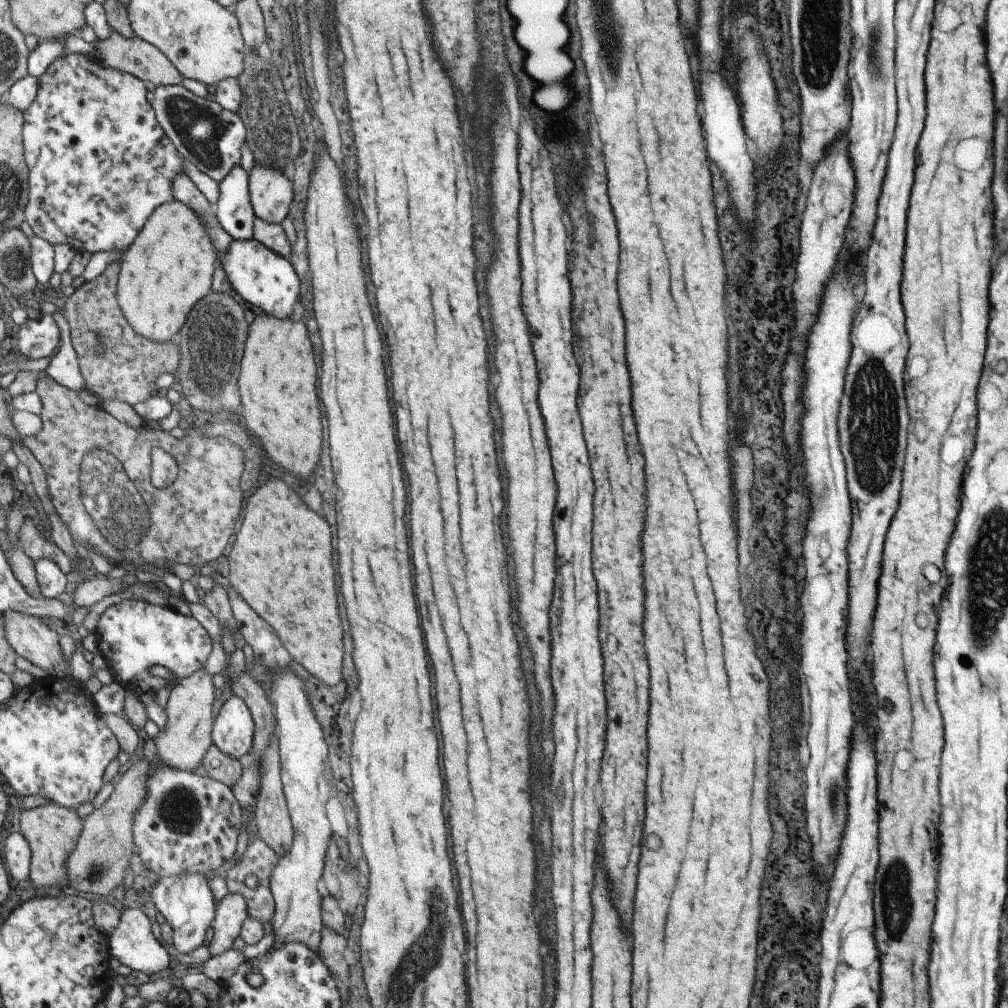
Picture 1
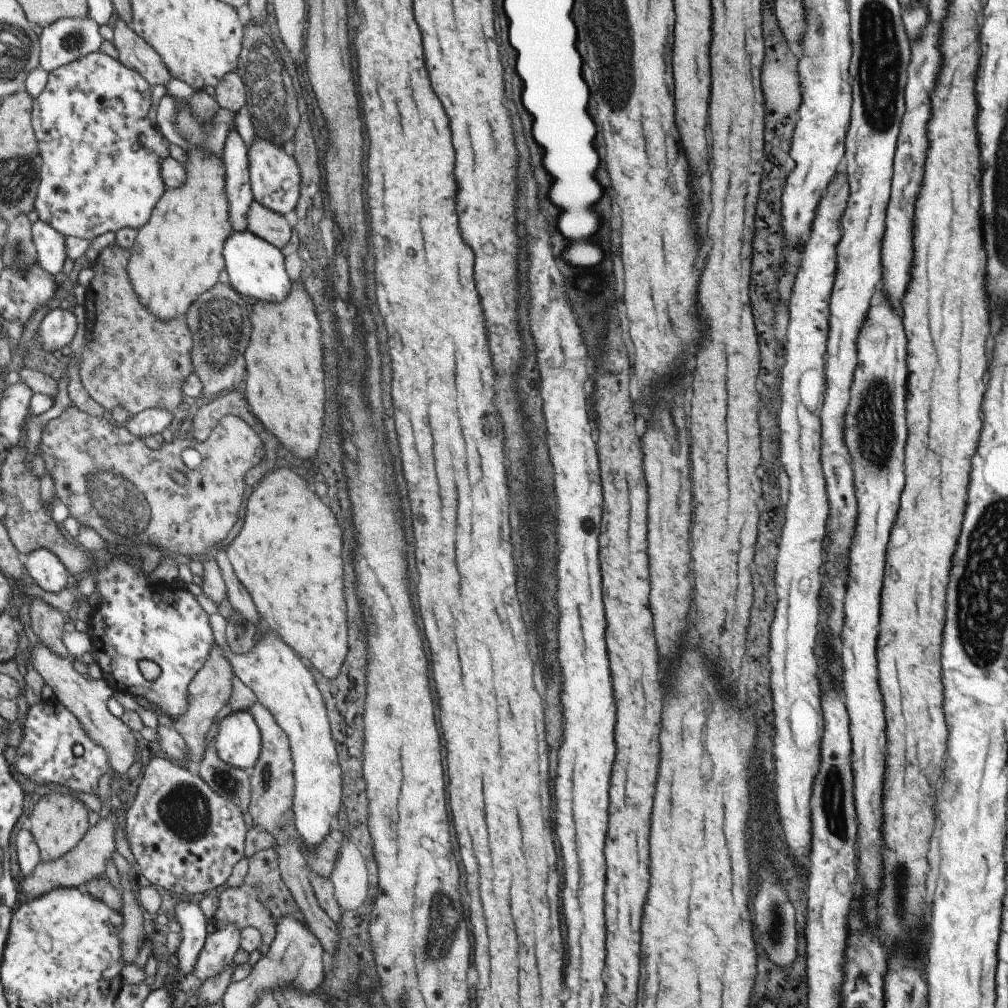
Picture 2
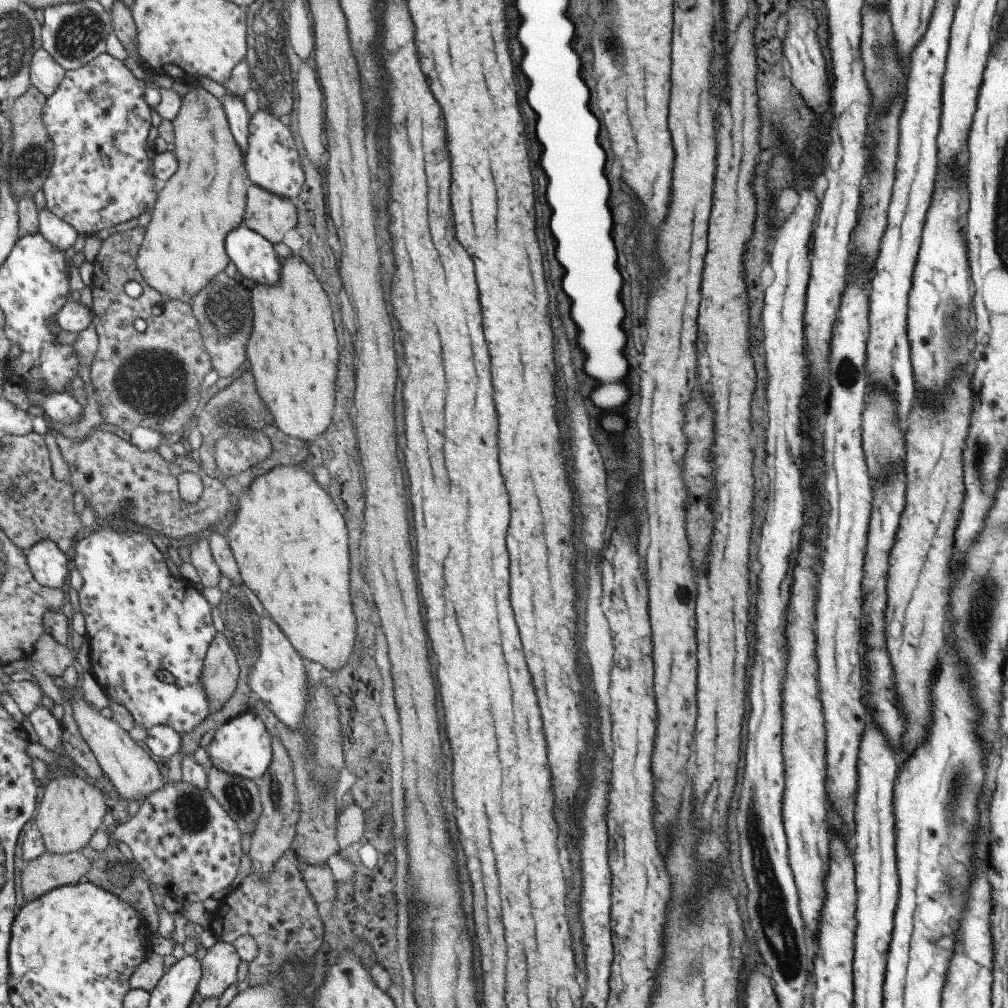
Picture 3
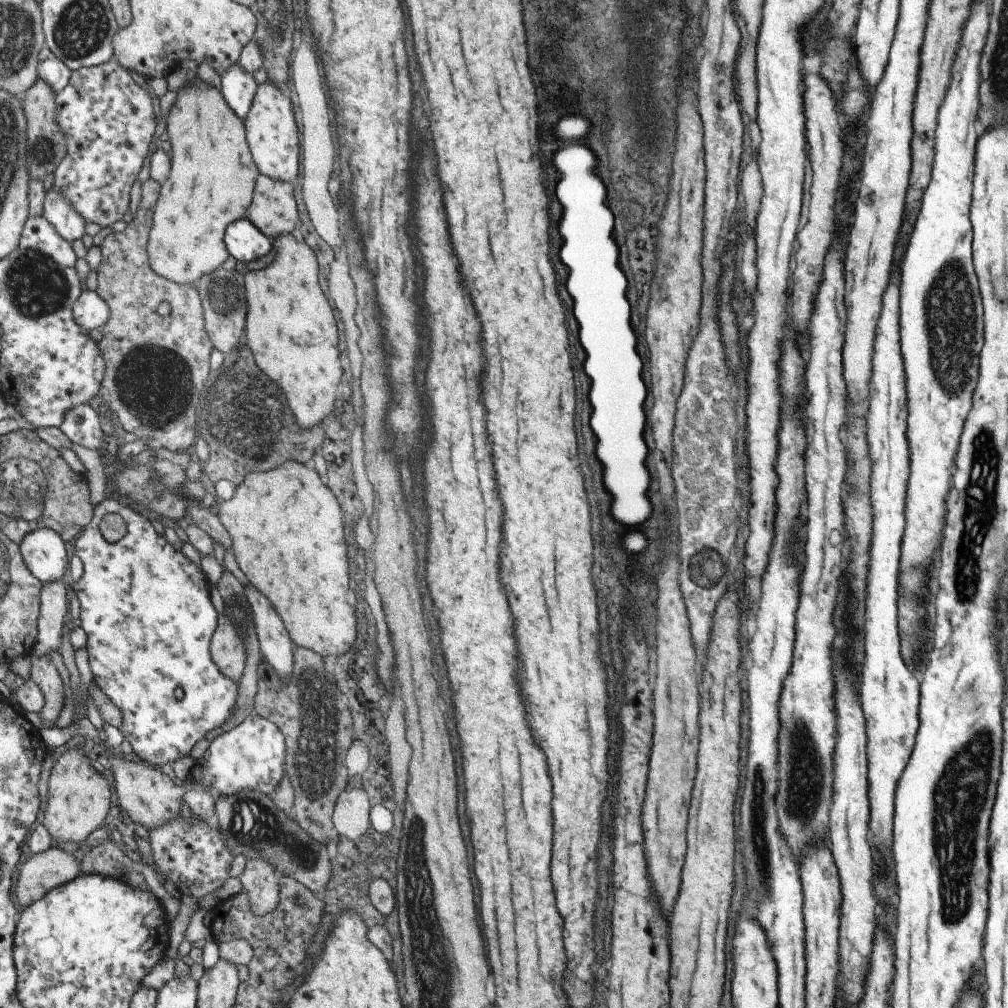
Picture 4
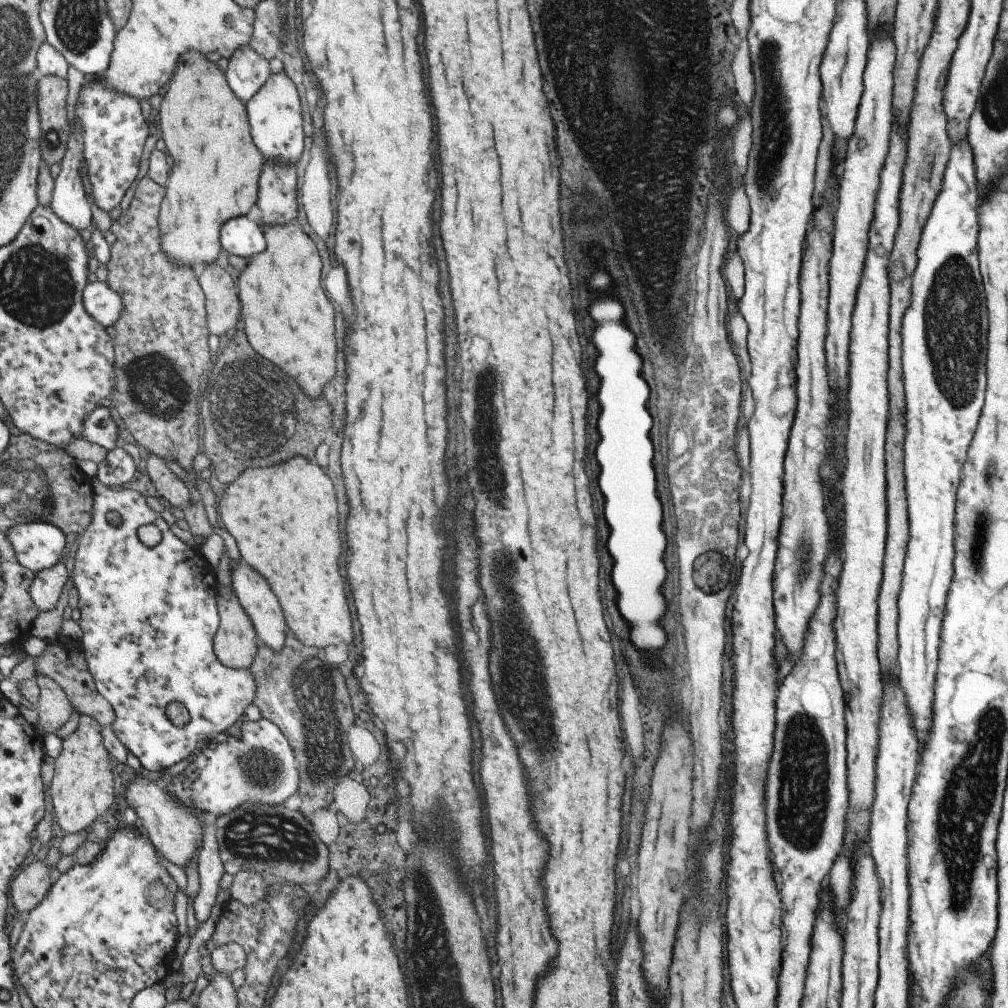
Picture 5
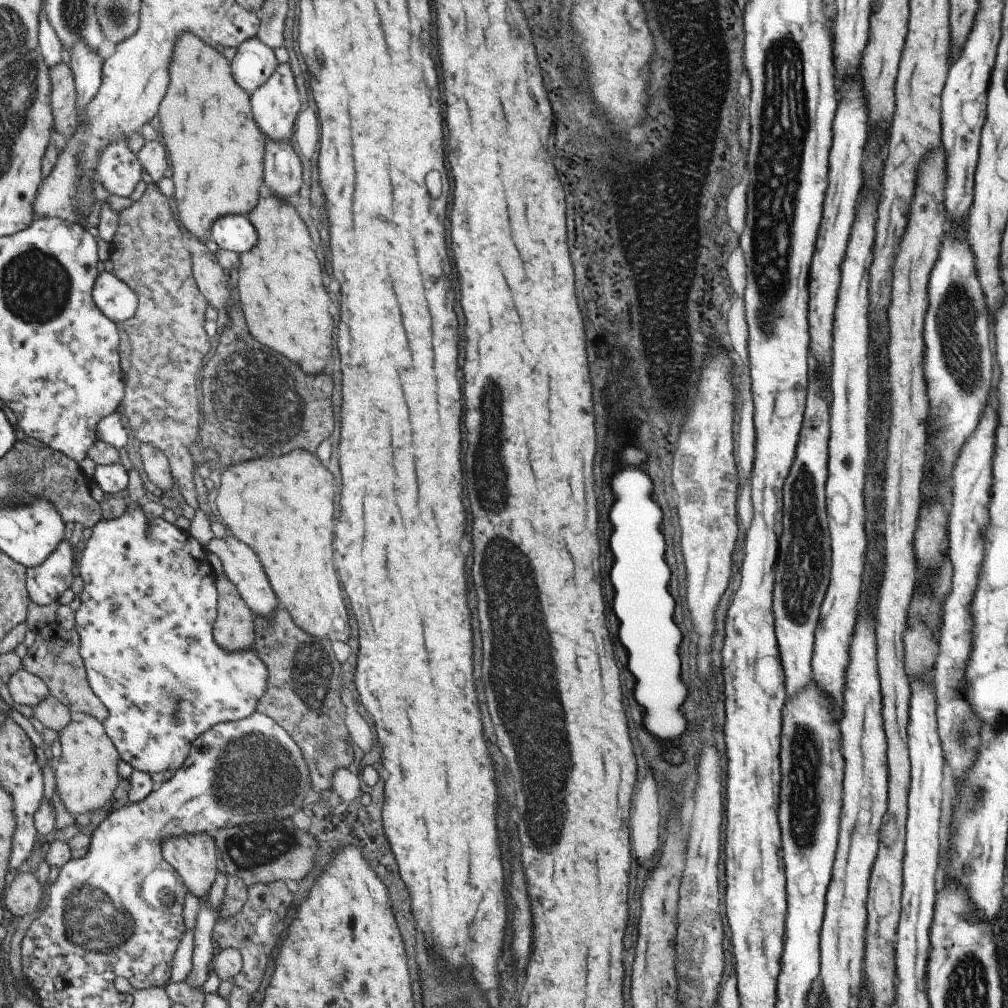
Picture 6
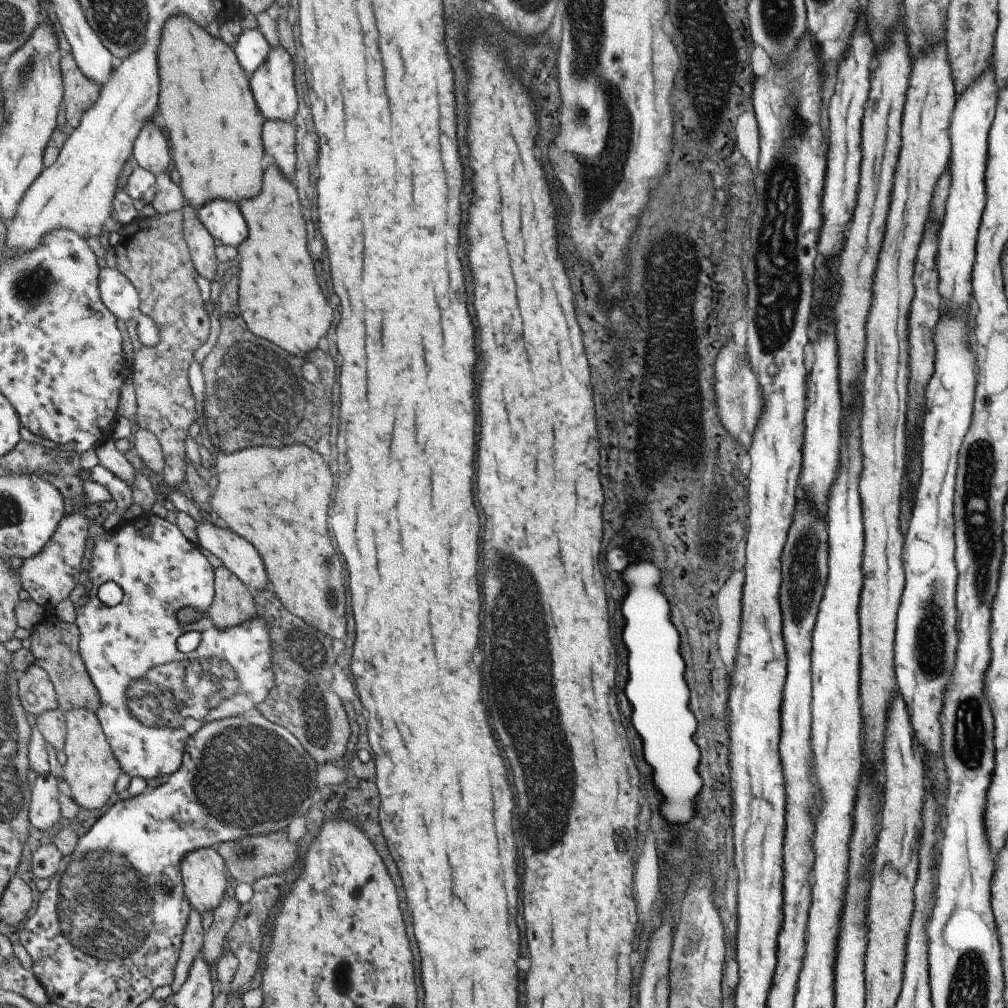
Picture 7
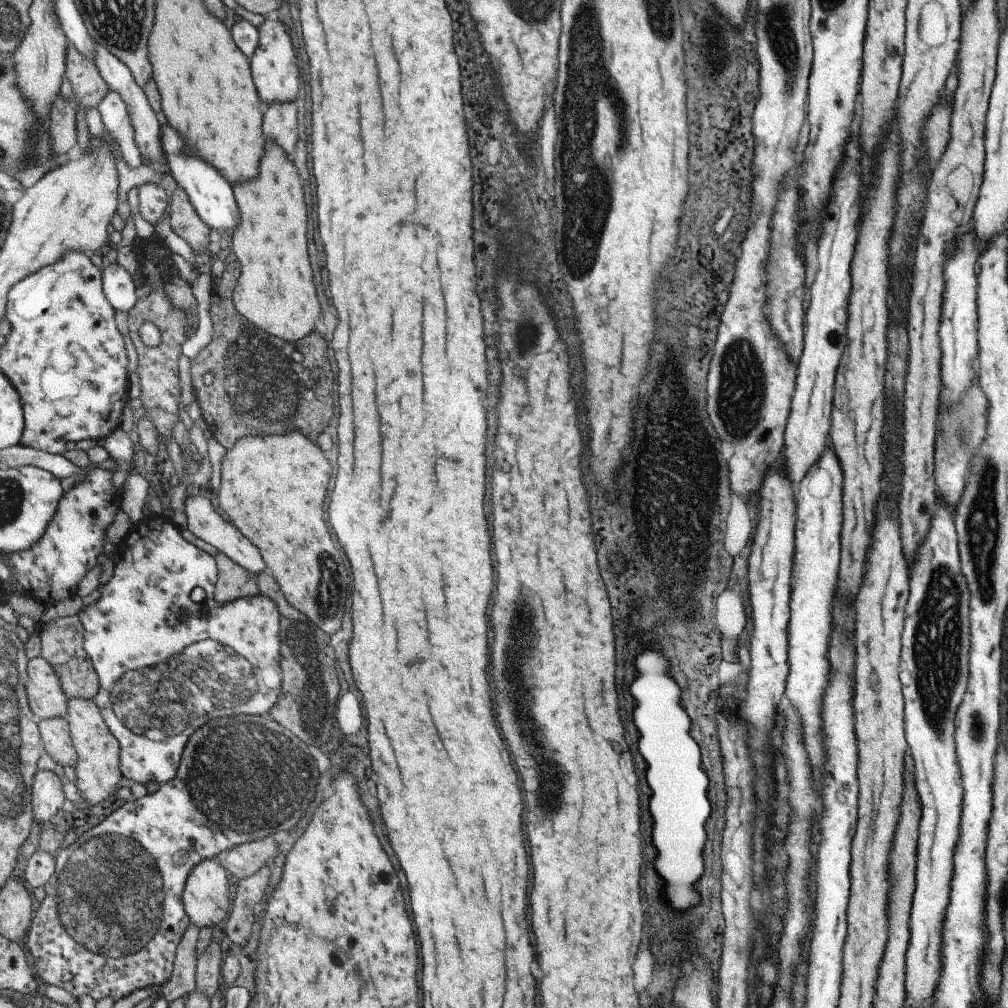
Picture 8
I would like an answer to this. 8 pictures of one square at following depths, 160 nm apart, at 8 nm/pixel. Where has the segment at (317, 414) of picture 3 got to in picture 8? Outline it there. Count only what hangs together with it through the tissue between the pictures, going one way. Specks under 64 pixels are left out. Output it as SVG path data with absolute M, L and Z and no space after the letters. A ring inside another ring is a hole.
M265 142L257 174L231 187L236 205L241 206L241 222L232 228L229 246L241 264L241 276L232 290L236 311L260 331L295 342L313 330L319 316L307 260L307 216L299 176L283 150L275 142Z

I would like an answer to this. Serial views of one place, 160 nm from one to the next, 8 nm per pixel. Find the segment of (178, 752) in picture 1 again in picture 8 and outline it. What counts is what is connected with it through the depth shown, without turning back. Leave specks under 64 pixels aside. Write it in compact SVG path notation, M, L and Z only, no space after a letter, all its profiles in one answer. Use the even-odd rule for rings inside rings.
M217 550L216 561L220 567L220 576L216 584L216 599L226 603L241 597L255 596L259 590L255 580L249 578L249 570Z

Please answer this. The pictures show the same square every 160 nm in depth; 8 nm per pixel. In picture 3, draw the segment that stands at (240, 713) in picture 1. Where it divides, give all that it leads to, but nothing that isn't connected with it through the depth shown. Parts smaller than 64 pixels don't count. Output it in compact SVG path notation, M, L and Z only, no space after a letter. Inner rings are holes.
M247 710L224 722L215 731L207 750L208 765L218 768L221 772L256 782L271 766L272 737L265 722L255 716L252 710Z

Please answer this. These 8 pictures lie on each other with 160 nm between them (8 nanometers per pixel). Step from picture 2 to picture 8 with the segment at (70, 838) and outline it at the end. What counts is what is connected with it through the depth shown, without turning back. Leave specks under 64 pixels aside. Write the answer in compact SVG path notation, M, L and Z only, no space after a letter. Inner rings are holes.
M69 698L67 719L72 730L73 742L80 756L75 766L76 784L90 806L99 805L101 800L115 794L123 780L119 740L110 726L107 726L107 721L93 699Z

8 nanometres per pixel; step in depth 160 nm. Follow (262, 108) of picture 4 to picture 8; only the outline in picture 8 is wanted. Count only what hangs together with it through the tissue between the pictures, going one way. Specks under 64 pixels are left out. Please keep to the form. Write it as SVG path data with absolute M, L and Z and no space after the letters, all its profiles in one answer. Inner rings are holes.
M265 17L258 26L258 39L255 50L250 54L249 62L253 62L253 82L257 82L257 90L261 90L261 102L293 101L299 90L299 68L295 52L291 48L287 28L275 17Z

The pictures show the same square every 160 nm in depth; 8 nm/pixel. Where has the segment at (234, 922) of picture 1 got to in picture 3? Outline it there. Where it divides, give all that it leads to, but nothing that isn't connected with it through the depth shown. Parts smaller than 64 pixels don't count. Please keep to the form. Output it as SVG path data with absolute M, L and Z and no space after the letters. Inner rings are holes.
M218 941L211 947L202 960L204 976L201 977L198 993L204 998L216 998L221 992L235 982L237 972L237 958L232 943Z

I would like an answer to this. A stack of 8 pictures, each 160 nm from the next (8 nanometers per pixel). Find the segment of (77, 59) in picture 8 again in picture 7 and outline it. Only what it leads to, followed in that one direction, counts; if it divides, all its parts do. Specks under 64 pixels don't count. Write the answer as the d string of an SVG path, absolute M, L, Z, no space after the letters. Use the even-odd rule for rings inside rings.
M72 52L63 56L61 68L66 120L69 126L76 129L84 120L85 113L100 100L103 86L81 70Z

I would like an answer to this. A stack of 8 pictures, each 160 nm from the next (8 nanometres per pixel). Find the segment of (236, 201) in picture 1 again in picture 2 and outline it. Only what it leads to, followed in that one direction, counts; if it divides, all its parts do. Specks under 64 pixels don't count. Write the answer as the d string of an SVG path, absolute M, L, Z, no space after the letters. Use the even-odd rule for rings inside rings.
M235 127L227 131L222 148L223 166L226 174L226 199L229 202L230 225L235 231L247 226L247 212L254 199L248 178L246 147Z

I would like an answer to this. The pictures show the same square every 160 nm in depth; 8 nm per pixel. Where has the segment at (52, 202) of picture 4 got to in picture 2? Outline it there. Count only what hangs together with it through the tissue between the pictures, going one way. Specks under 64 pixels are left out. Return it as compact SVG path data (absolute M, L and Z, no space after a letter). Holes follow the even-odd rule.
M39 219L32 224L32 234L39 264L53 276L61 273L67 260L67 244L65 244L67 238L53 226Z

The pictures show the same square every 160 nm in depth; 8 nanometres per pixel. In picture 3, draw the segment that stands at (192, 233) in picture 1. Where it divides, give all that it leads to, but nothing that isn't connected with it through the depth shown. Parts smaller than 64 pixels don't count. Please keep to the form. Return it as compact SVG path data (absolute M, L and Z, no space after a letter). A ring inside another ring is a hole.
M191 88L182 98L180 113L172 124L175 142L171 148L180 167L158 192L136 263L153 288L168 297L192 301L229 264L224 241L229 232L242 224L241 216L244 216L243 208L246 208L243 180L247 180L248 174L245 158L228 126L222 99L213 96L209 90Z

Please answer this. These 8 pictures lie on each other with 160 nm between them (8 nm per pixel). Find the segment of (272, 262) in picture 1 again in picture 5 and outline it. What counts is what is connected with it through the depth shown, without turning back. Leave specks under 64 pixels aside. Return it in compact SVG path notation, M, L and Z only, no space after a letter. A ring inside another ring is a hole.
M241 215L221 225L221 246L229 255L247 259L267 248L267 240L260 226Z

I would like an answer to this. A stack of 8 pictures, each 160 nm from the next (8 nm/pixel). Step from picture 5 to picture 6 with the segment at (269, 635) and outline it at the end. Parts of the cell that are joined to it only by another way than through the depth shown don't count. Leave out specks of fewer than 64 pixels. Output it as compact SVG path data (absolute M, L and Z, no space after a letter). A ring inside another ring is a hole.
M231 534L225 535L224 538L213 537L213 540L206 544L206 548L207 552L212 552L218 556L222 564L223 574L233 582L249 608L258 615L270 619L272 610L279 605L279 602L276 600L275 592L272 590L264 568L261 568L257 556L245 544L235 540L235 537Z

